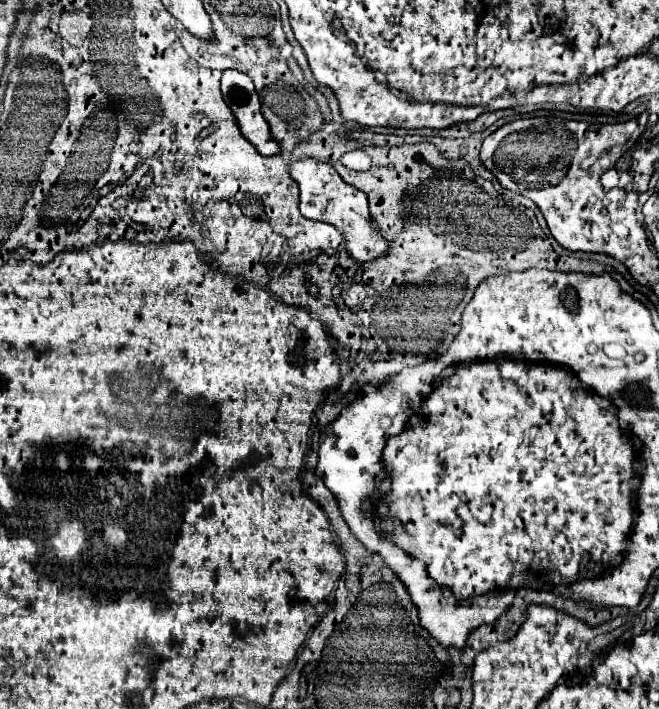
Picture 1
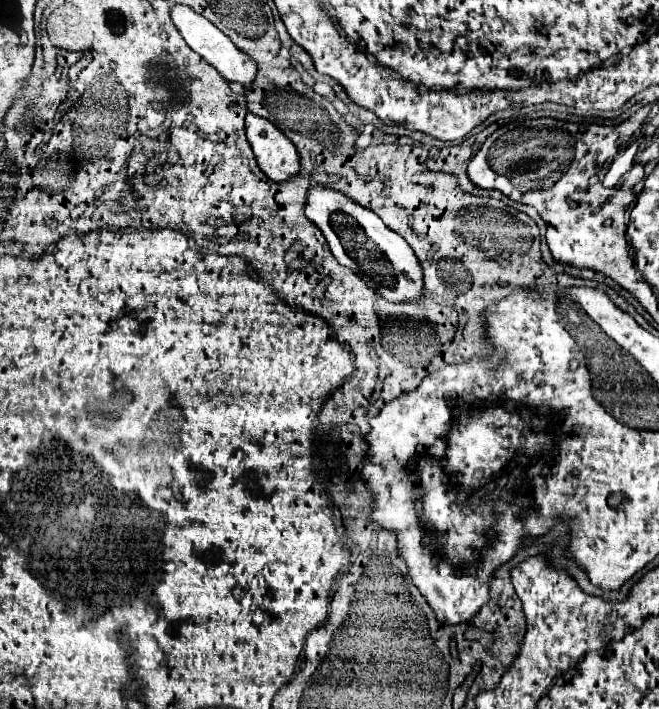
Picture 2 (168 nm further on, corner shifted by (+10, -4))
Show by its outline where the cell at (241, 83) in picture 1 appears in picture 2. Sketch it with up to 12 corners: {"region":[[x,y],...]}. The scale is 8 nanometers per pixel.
{"region":[[245,119],[261,171],[275,183],[301,171],[297,147],[271,121]]}

